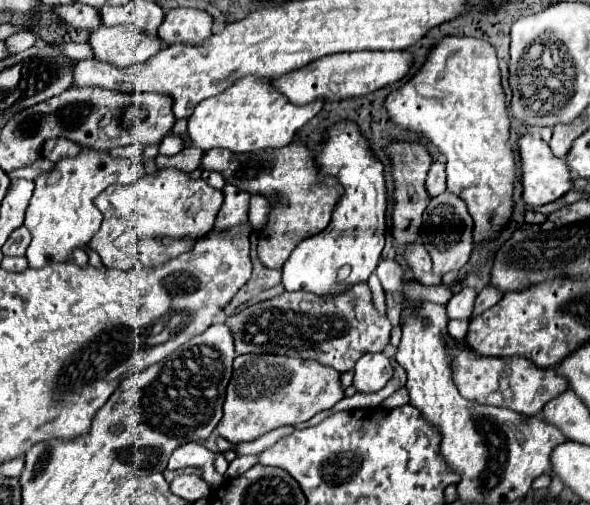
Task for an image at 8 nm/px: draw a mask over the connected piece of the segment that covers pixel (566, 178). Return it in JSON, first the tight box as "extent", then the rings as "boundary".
{"extent":[518,133,572,207],"boundary":[[[528,133],[522,135],[518,139],[518,153],[520,153],[520,163],[522,163],[522,199],[530,207],[550,203],[562,197],[572,187],[572,177],[566,167],[566,161],[554,157],[548,143],[544,143],[542,139],[534,139]]]}

